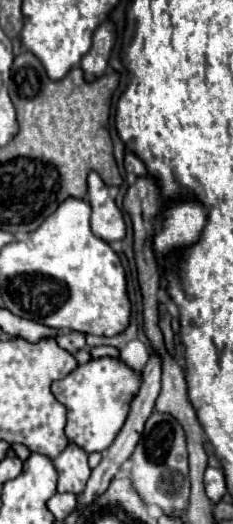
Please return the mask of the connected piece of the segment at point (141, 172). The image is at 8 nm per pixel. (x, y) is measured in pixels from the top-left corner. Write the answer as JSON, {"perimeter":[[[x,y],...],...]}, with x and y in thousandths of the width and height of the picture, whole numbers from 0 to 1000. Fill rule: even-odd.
{"perimeter":[[[571,292],[536,296],[536,323],[545,323],[545,330],[579,330],[588,338],[622,338],[622,330],[631,330],[622,311],[588,296],[571,296]]]}

